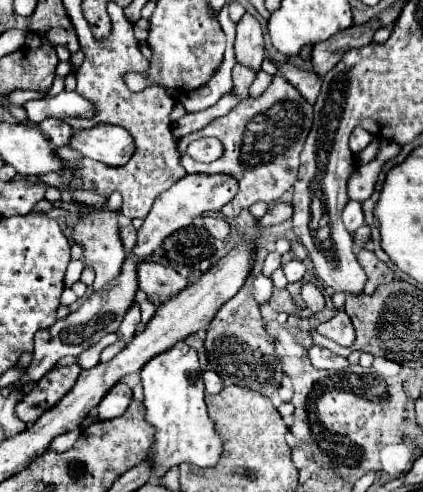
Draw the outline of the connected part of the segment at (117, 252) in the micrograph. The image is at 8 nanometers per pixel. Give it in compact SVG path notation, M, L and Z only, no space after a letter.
M80 204L80 214L78 214L78 222L74 226L72 238L76 244L82 246L82 262L84 266L92 268L96 278L92 284L92 290L98 292L98 288L104 288L104 284L108 284L110 280L114 280L114 276L118 276L120 268L122 268L122 260L126 258L126 250L122 246L120 240L120 228L118 228L118 212L110 212L110 210L102 210L102 212L94 212L88 214L86 206Z

